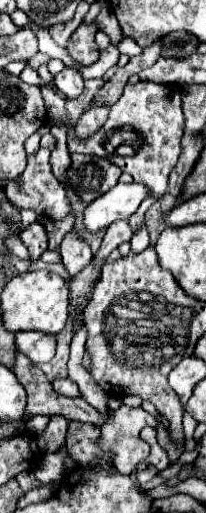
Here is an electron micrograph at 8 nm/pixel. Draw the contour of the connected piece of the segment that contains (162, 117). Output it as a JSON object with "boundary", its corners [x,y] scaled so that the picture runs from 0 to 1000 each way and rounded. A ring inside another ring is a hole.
{"boundary":[[[684,156],[665,164],[617,164],[587,191],[539,207],[519,238],[442,265],[383,269],[364,261],[364,250],[325,242],[325,211],[306,195],[228,172],[199,172],[209,191],[218,191],[218,211],[228,226],[248,226],[248,246],[306,246],[325,257],[325,288],[335,296],[383,296],[383,300],[451,300],[481,308],[510,308],[549,320],[568,320],[597,335],[636,339],[655,355],[694,359],[723,366],[714,390],[675,402],[665,413],[626,427],[646,454],[699,435],[699,419],[714,405],[791,386],[811,374],[811,347],[820,335],[850,327],[859,308],[869,308],[869,277],[888,265],[898,234],[888,234],[888,175],[869,168],[820,168],[820,164],[752,164]]]}

